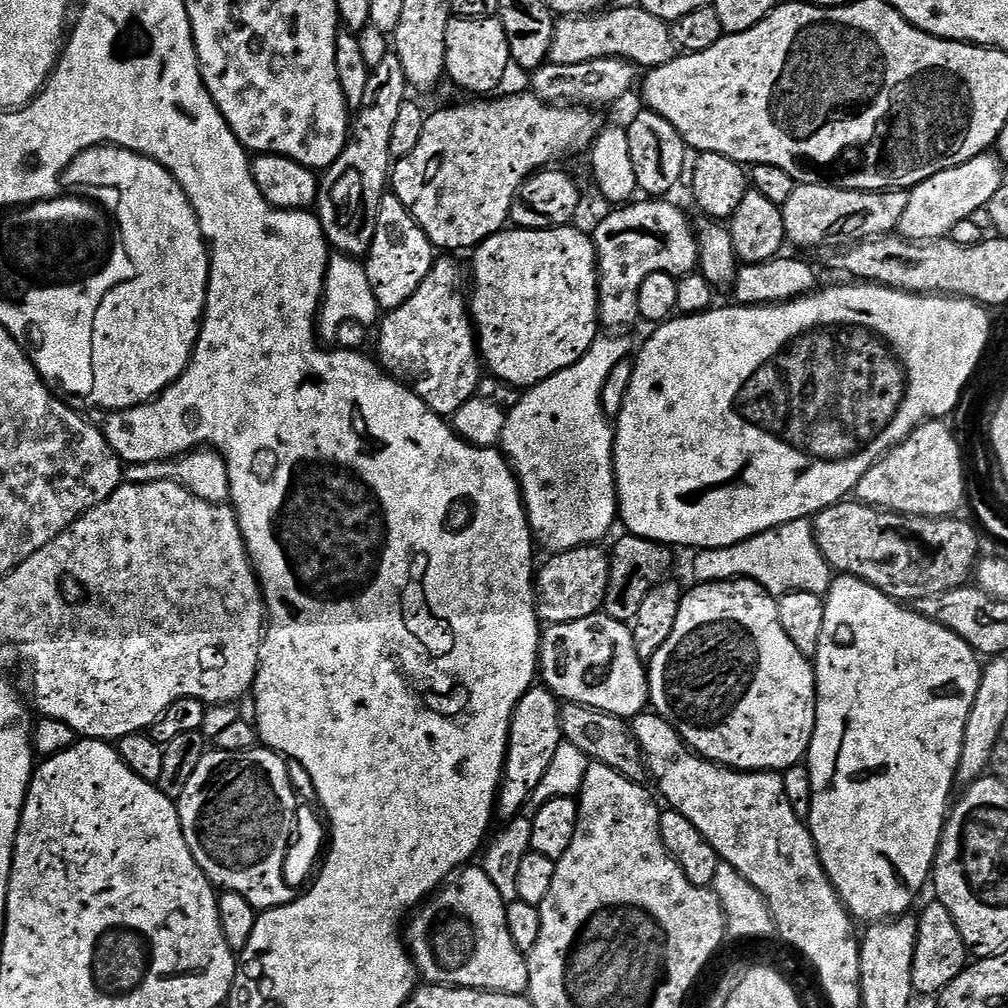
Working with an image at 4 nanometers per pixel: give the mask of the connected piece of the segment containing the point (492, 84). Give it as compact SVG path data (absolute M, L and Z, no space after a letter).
M449 19L446 30L447 79L453 80L464 92L492 92L504 80L512 64L510 42L499 19L461 20Z

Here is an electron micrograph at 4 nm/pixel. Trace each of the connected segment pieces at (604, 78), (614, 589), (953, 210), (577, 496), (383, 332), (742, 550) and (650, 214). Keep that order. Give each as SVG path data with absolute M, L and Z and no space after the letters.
M607 56L602 60L587 60L577 64L547 63L531 73L531 91L548 104L567 106L569 108L587 108L601 110L607 104L616 104L632 87L637 87L641 79L641 69L629 60L617 60Z
M624 534L624 537L610 548L612 570L603 607L607 619L617 620L619 624L628 624L636 619L638 606L642 606L642 598L646 598L650 590L654 590L656 586L669 579L671 572L668 571L672 568L672 552L671 547L631 534Z
M990 154L976 156L957 168L946 169L922 179L908 192L906 211L902 214L899 235L913 242L943 240L958 226L958 222L979 208L987 208L1002 183L1001 163Z
M597 338L590 350L577 364L554 374L541 384L534 384L507 413L502 451L510 461L524 495L524 507L528 509L528 524L532 535L549 548L549 553L559 554L575 548L586 548L601 543L600 539L618 520L616 503L616 472L612 469L614 428L604 417L600 395L612 376L612 371L628 356L632 344L628 340L604 340Z
M437 259L422 286L410 294L405 304L391 309L378 324L380 367L422 398L429 410L445 418L454 417L480 388L482 357L466 288L464 292L464 276L466 280L465 269L463 272L454 261Z
M811 519L795 520L771 528L729 548L709 548L701 551L696 560L696 580L723 582L725 580L753 580L779 598L788 592L809 592L824 596L834 579L834 570L826 562L816 544L816 533Z
M644 198L641 204L617 207L597 226L596 262L600 274L600 324L608 328L628 328L640 320L638 290L650 274L665 272L677 278L697 271L700 247L693 221L688 221L664 198Z

